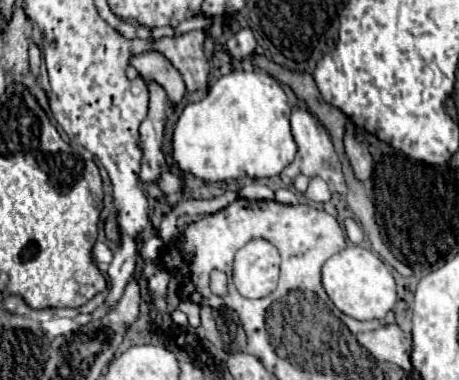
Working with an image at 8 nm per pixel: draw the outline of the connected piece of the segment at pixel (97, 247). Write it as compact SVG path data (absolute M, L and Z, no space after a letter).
M95 243L93 245L93 249L91 249L91 257L97 261L97 263L111 263L111 259L113 259L113 253L111 253L111 249L107 247L107 243Z

